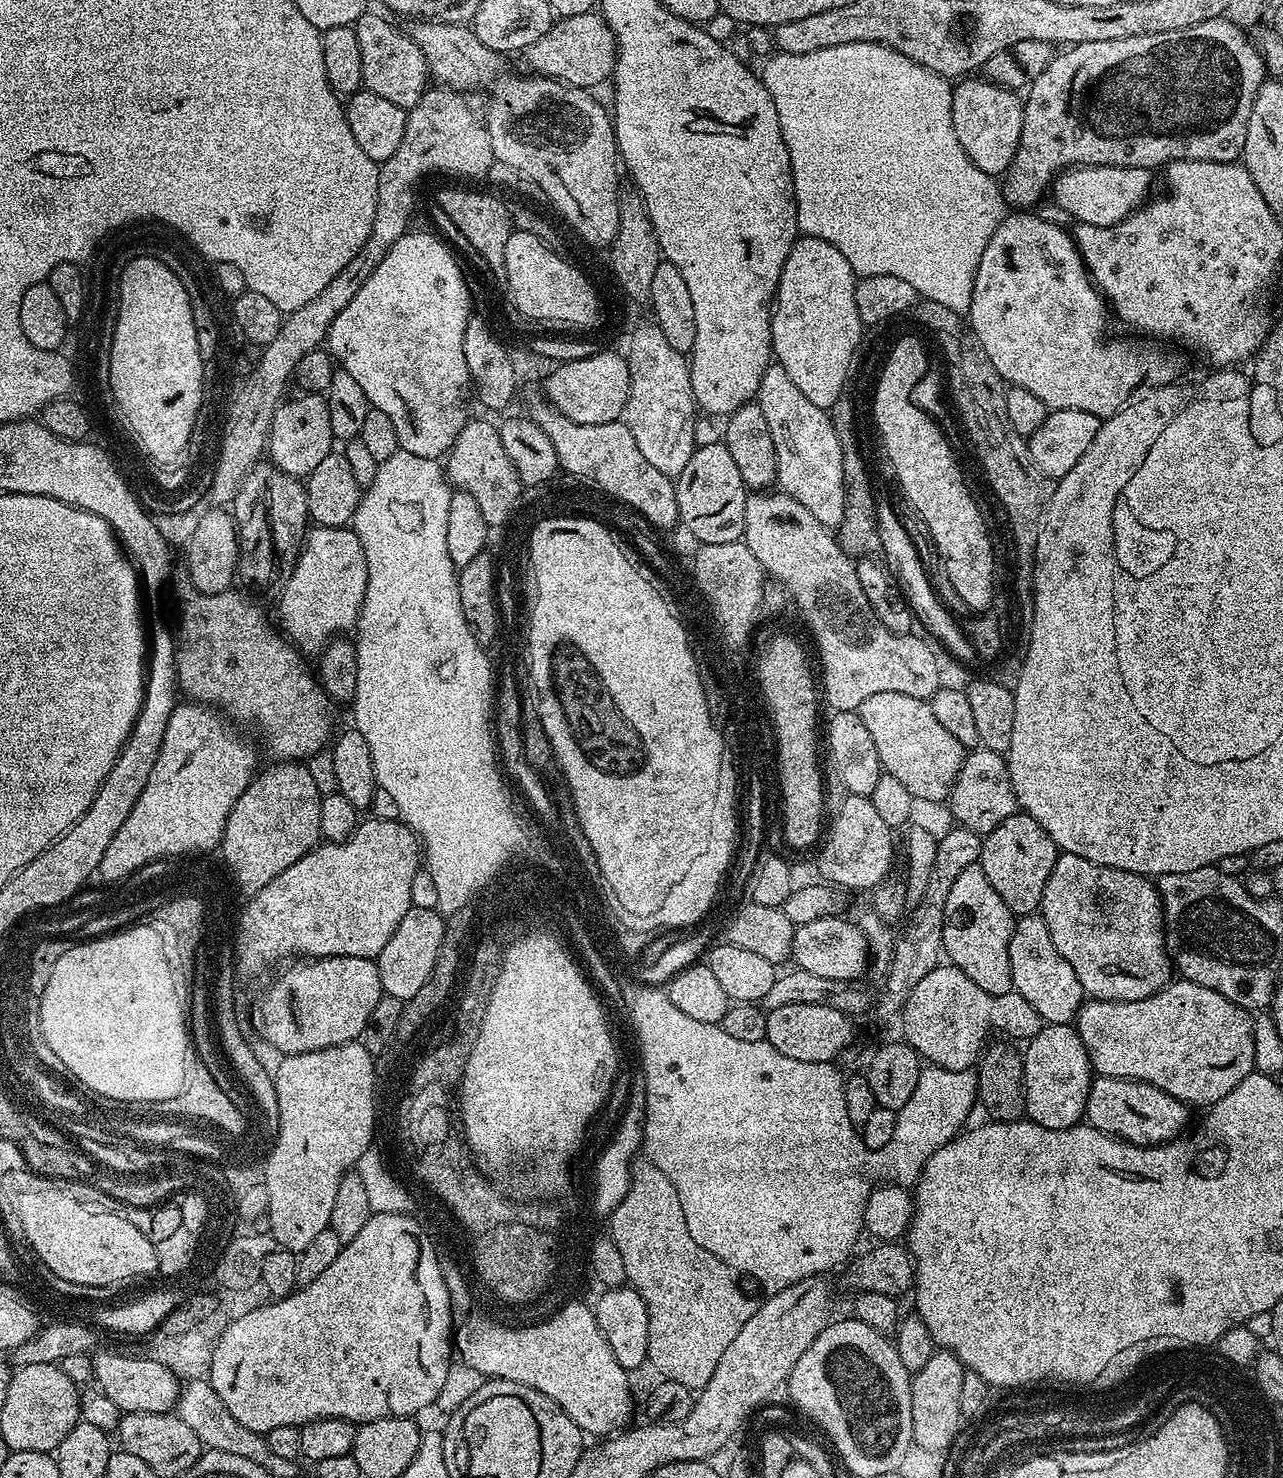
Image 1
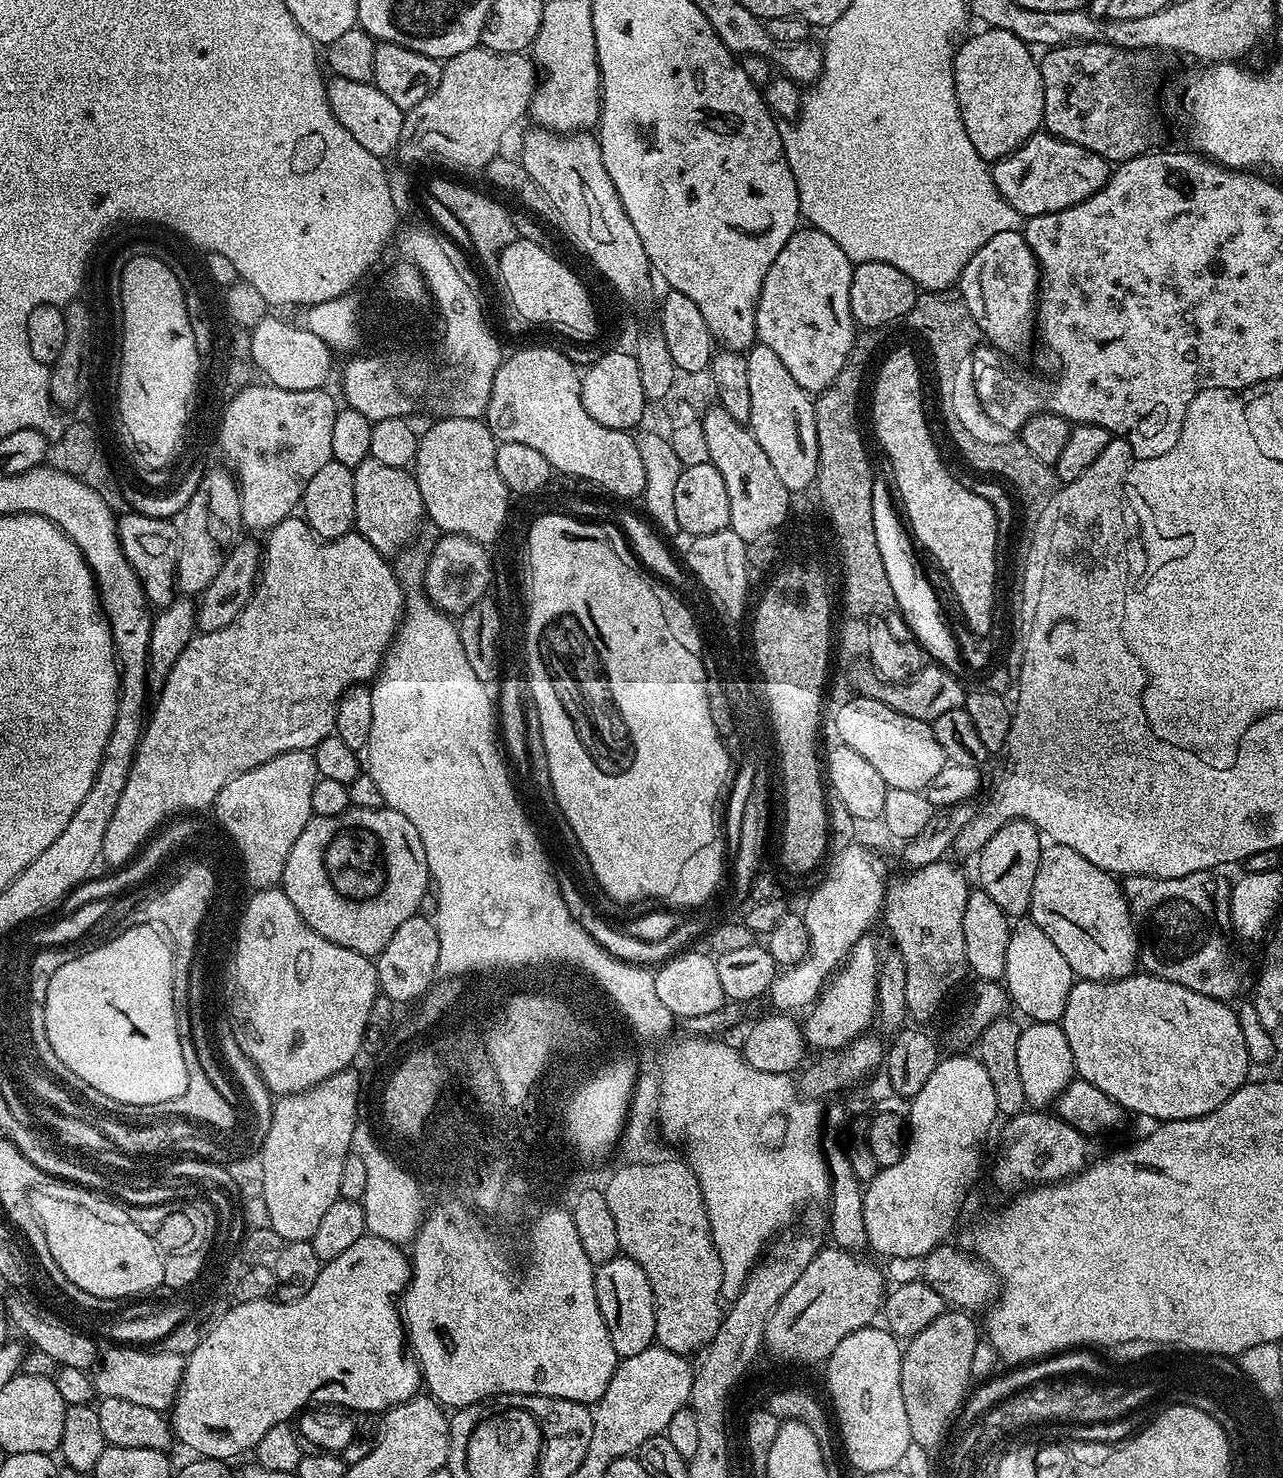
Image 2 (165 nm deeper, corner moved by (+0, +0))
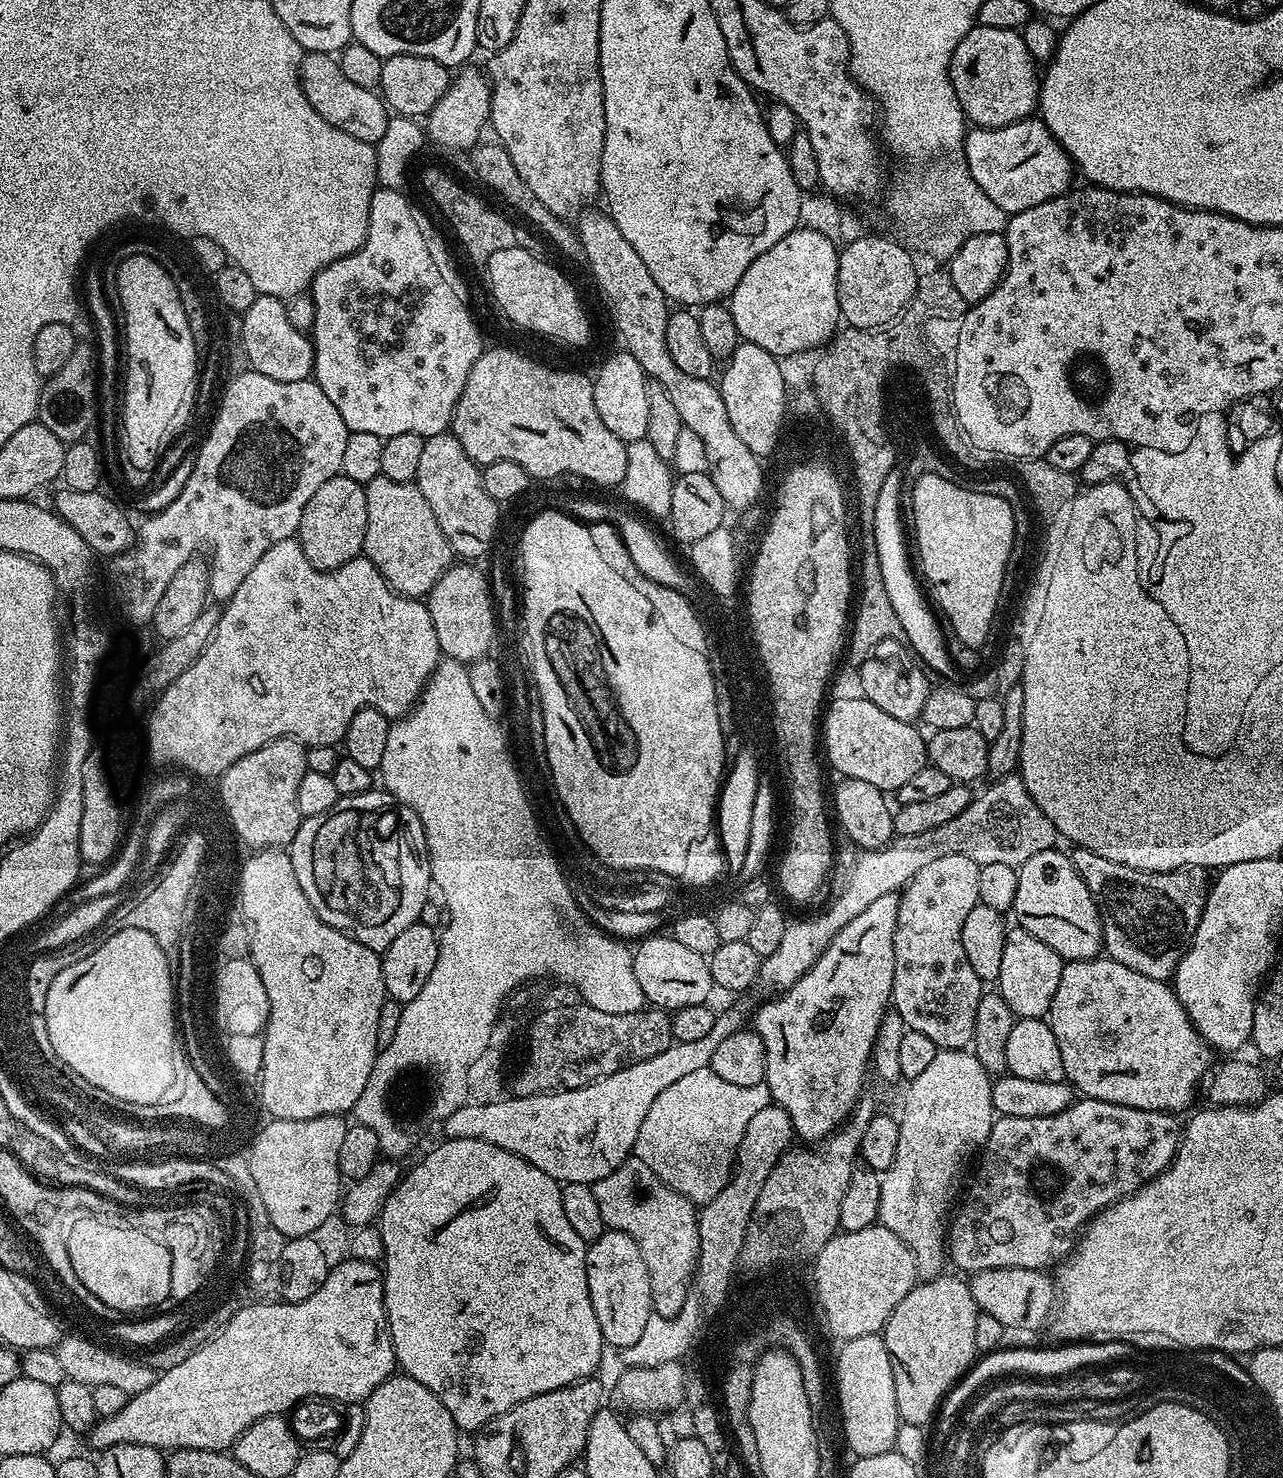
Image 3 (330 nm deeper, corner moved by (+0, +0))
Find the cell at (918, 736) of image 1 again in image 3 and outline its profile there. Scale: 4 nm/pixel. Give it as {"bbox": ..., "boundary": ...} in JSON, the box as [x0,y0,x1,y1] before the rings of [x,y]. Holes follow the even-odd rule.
{"bbox":[822,698,928,794],"boundary":[[[863,698],[833,699],[831,703],[827,705],[822,716],[822,748],[823,751],[824,748],[828,751],[829,762],[841,772],[839,774],[841,777],[870,782],[870,786],[892,794],[904,783],[910,782],[910,778],[914,778],[914,774],[918,774],[918,770],[926,767],[928,758],[926,736],[916,729],[915,723],[890,718],[890,714],[878,710],[878,706],[874,706],[874,702]]]}

